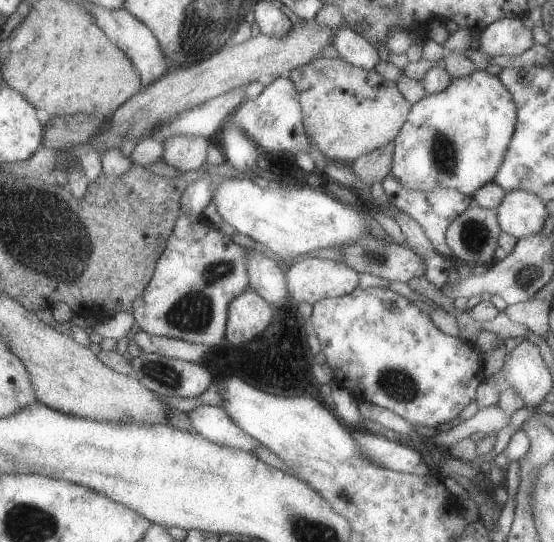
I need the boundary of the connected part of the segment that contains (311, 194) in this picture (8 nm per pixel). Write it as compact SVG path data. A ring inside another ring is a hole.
M248 177L217 182L213 203L222 219L275 254L288 258L313 249L346 246L370 234L356 207L349 207L312 186L297 191L261 188Z

